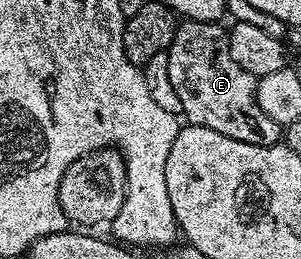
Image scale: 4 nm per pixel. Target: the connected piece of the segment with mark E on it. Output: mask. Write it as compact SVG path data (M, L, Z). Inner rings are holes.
M188 19L176 26L173 41L167 46L169 81L181 101L182 118L190 126L213 129L213 133L225 133L225 137L233 137L233 141L245 141L249 145L280 142L279 123L265 117L265 113L261 113L261 105L257 105L256 76L245 73L245 69L233 61L227 31L221 28L219 23Z

